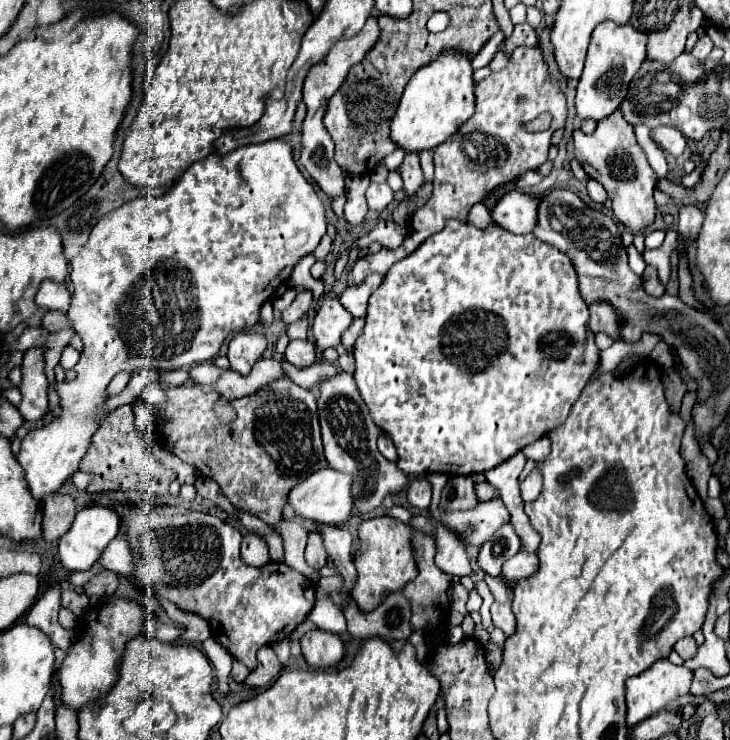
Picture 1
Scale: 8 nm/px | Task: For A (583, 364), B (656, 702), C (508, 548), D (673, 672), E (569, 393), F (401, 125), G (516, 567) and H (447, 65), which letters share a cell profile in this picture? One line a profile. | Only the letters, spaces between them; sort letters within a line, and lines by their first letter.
A E
B D
C
F H
G

